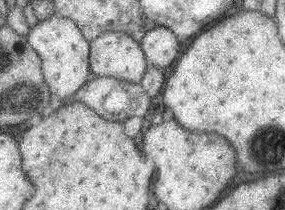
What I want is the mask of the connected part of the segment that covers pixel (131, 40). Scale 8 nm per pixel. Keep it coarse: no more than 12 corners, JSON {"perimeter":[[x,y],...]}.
{"perimeter":[[140,37],[91,41],[91,71],[140,84],[150,65]]}

